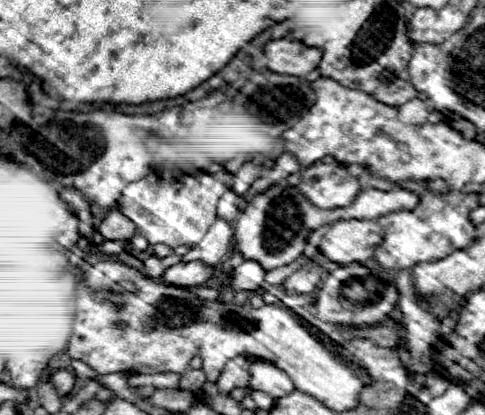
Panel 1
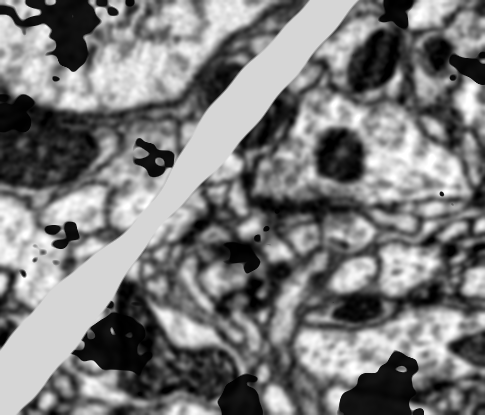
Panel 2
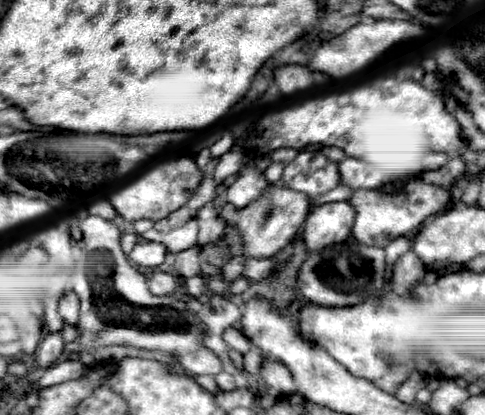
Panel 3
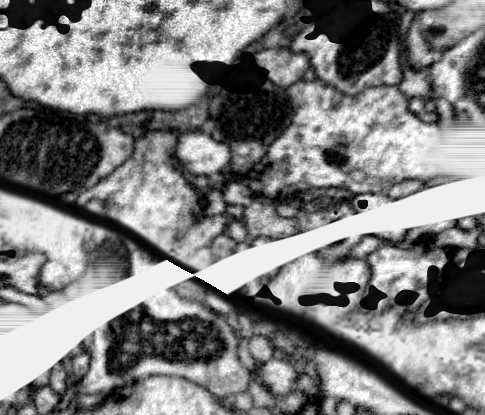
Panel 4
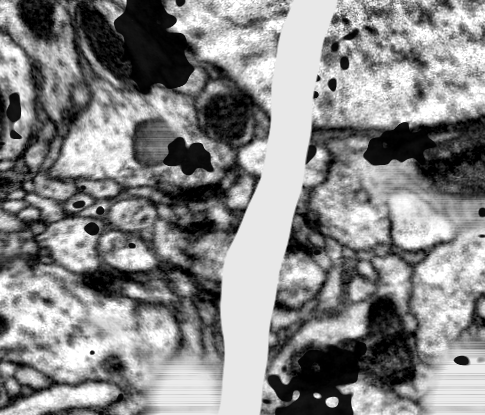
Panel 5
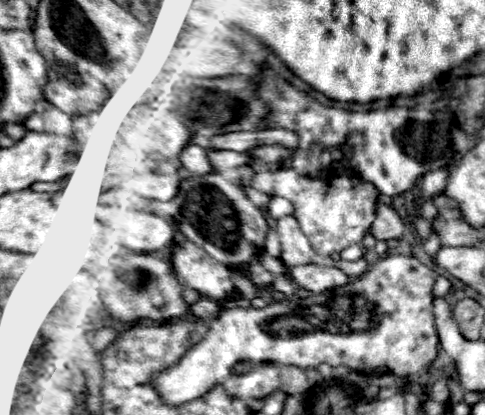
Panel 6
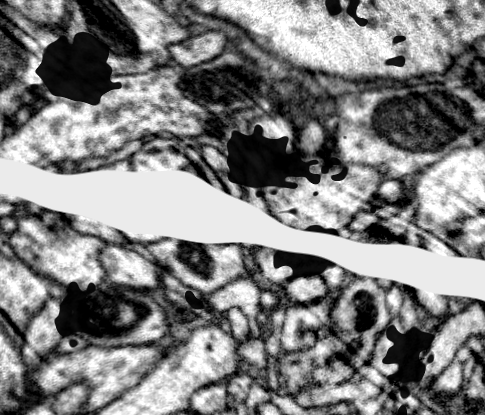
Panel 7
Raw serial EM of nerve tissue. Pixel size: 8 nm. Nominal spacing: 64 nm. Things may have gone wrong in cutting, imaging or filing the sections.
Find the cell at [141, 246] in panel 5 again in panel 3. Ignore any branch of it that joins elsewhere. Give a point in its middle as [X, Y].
[324, 227]

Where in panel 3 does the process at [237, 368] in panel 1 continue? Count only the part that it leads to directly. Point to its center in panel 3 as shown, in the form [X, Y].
[234, 338]

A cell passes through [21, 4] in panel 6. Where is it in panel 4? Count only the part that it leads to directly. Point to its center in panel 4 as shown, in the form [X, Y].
[431, 33]

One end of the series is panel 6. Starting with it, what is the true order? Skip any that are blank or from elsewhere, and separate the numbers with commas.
6, 1, 7, 3, 4, 2, 5

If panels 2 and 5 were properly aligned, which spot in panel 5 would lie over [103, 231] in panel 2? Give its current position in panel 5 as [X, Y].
[388, 245]

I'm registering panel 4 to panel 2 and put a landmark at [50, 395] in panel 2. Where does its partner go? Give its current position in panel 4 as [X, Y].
[46, 400]

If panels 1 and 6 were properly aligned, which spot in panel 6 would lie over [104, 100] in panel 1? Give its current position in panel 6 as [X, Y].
[395, 99]

